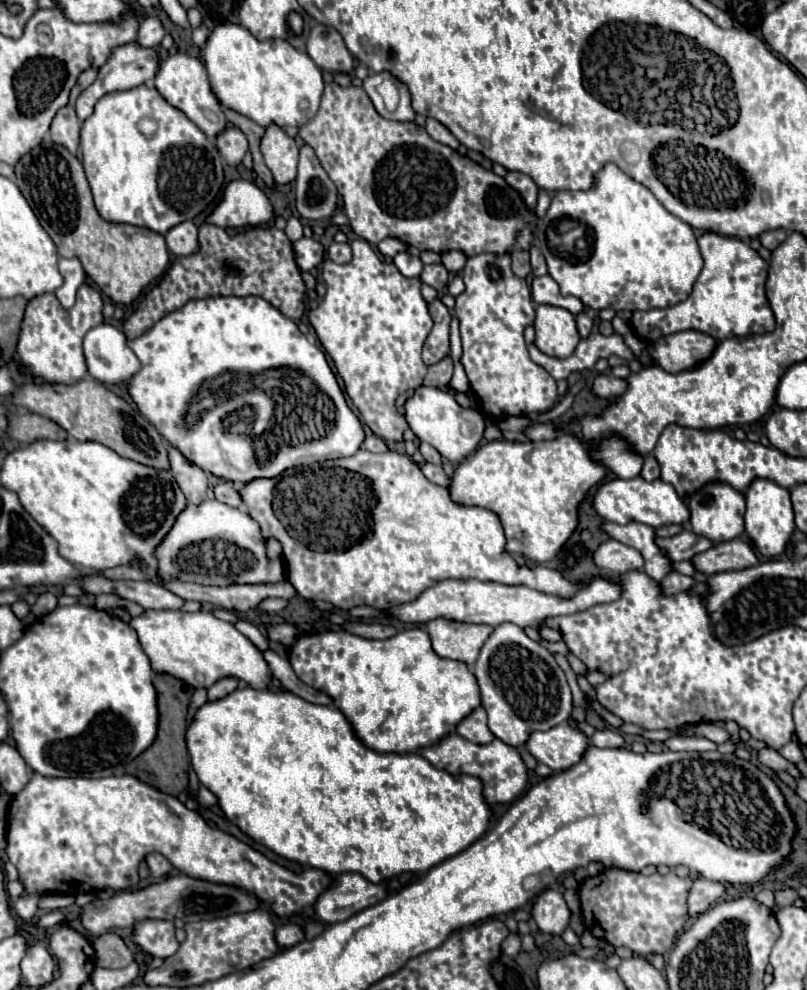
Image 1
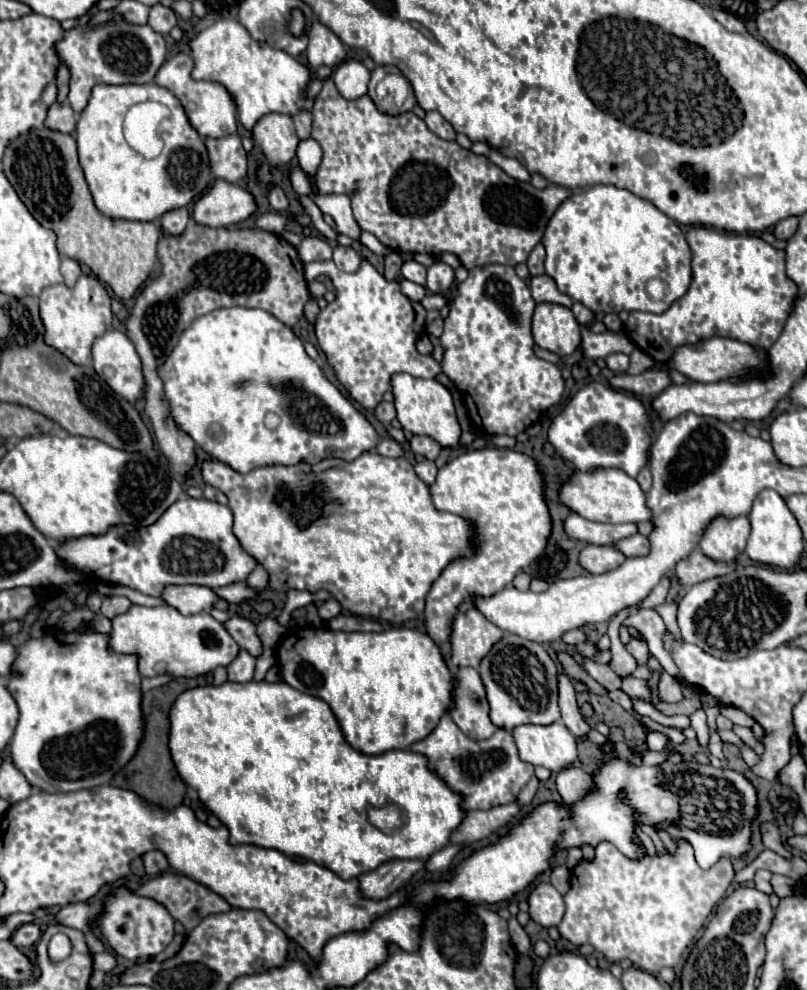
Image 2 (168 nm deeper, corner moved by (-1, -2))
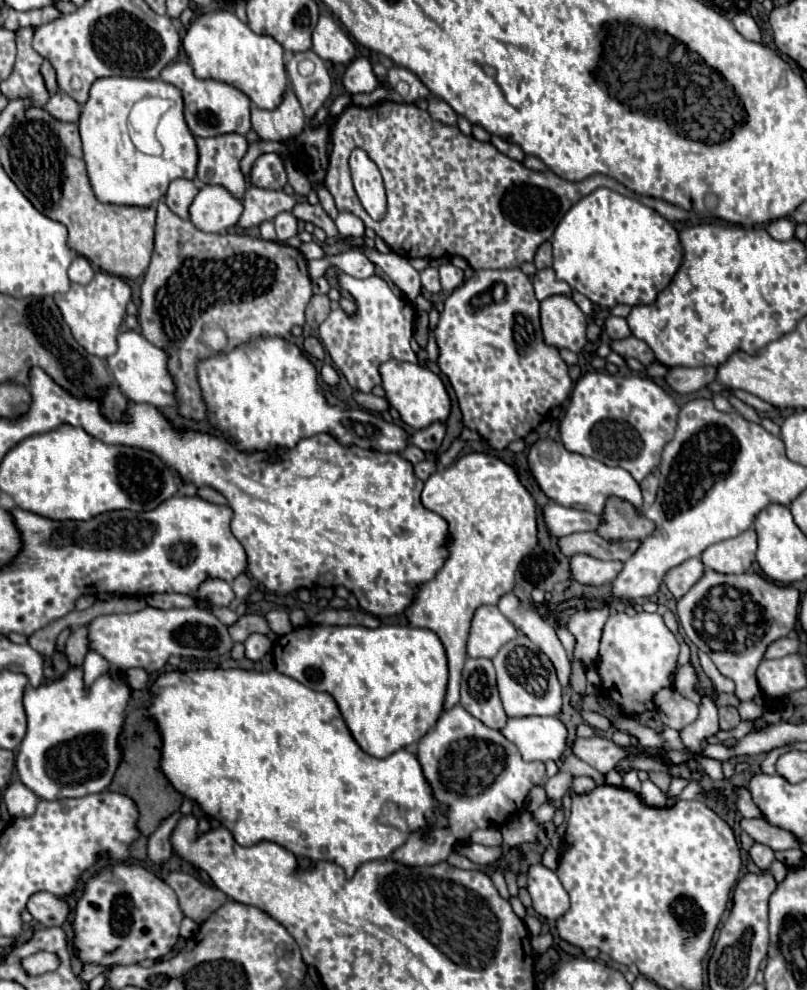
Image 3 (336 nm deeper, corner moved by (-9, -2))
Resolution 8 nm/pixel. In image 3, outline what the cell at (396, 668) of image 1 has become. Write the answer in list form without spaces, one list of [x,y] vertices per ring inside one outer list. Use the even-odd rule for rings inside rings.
[[[305,625],[305,627],[297,627],[293,629],[291,633],[283,635],[277,639],[275,647],[273,647],[273,659],[275,659],[275,667],[279,673],[283,675],[289,675],[293,679],[297,679],[299,683],[303,683],[305,687],[313,689],[313,691],[323,691],[323,693],[329,693],[335,703],[339,705],[339,711],[353,735],[353,739],[359,743],[359,747],[373,755],[373,757],[389,757],[391,753],[411,745],[411,743],[417,743],[439,719],[439,715],[443,713],[443,705],[445,705],[445,693],[447,693],[447,657],[445,657],[445,649],[443,649],[443,643],[441,639],[429,631],[429,629],[411,627],[409,625],[381,625],[377,629],[367,629],[367,627],[323,627],[323,625]]]

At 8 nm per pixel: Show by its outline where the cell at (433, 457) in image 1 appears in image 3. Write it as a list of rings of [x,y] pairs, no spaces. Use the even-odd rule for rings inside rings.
[[[435,423],[435,425],[429,425],[427,429],[415,431],[415,435],[411,437],[411,443],[423,451],[437,451],[443,443],[443,437],[445,437],[445,425]]]

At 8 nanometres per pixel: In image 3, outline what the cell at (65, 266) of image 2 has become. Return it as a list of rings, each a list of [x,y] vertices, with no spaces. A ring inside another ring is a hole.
[[[77,255],[77,257],[73,259],[71,267],[69,267],[69,279],[71,279],[73,283],[81,283],[81,285],[89,283],[89,281],[93,279],[93,269],[91,269],[91,263],[89,263],[85,257]]]

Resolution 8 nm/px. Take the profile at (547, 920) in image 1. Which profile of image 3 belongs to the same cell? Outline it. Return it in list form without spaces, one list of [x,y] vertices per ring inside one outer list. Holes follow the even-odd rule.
[[[533,865],[527,873],[527,881],[527,891],[533,899],[533,909],[541,917],[557,921],[561,915],[569,911],[569,893],[561,885],[555,871],[547,869],[545,865]]]

